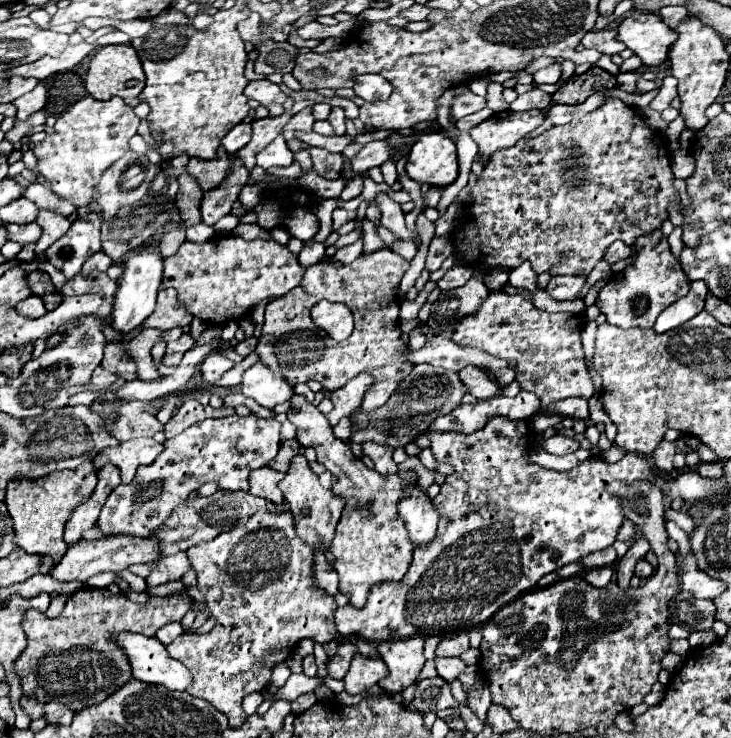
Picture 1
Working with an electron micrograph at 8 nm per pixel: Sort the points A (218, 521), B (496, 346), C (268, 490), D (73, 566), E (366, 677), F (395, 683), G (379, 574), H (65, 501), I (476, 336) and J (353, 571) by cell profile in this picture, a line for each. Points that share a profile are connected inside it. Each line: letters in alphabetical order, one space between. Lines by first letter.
A
B I
C
D
E
F
G J
H

